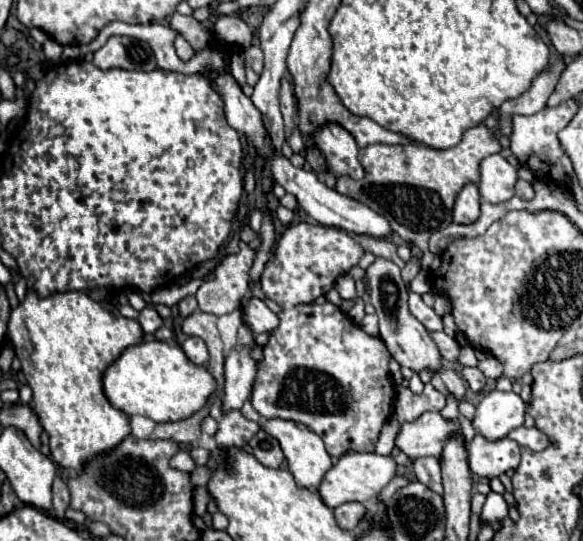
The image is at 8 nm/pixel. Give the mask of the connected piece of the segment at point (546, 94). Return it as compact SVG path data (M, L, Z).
M558 56L558 60L548 70L544 70L542 74L538 74L532 80L532 86L524 94L520 94L518 98L506 100L500 106L500 116L498 116L500 134L510 134L510 116L512 114L526 114L528 116L528 114L536 114L542 108L546 108L546 102L548 102L552 90L556 88L556 82L558 82L564 66L566 66L564 58Z

